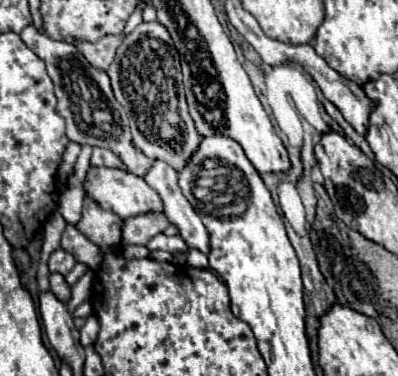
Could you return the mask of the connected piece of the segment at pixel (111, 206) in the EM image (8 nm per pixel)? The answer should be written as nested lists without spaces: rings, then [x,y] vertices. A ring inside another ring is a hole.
[[[90,168],[86,174],[86,186],[84,190],[88,192],[88,196],[100,204],[106,210],[112,210],[114,214],[118,214],[122,220],[130,218],[130,216],[138,216],[138,214],[160,214],[164,212],[164,204],[162,198],[144,182],[144,178],[138,178],[130,172],[118,170],[118,168]]]

